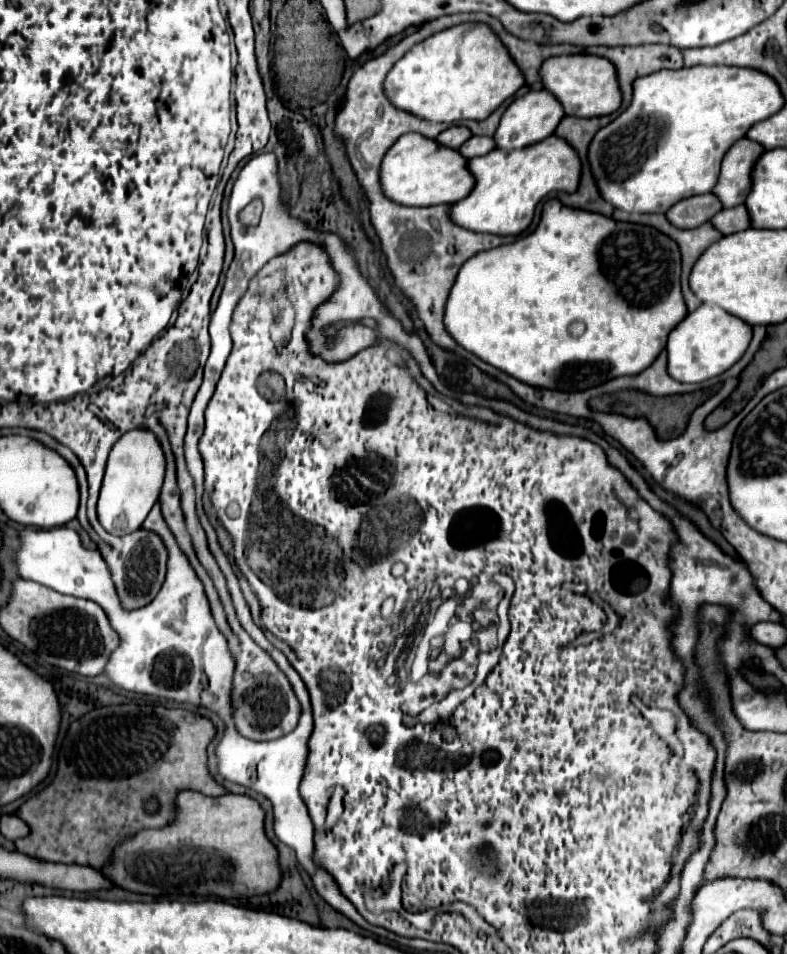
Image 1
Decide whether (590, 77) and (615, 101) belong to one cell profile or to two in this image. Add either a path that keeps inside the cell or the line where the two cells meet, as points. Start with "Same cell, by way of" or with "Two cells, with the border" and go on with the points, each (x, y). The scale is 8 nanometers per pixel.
Same cell, by way of (603, 102)

